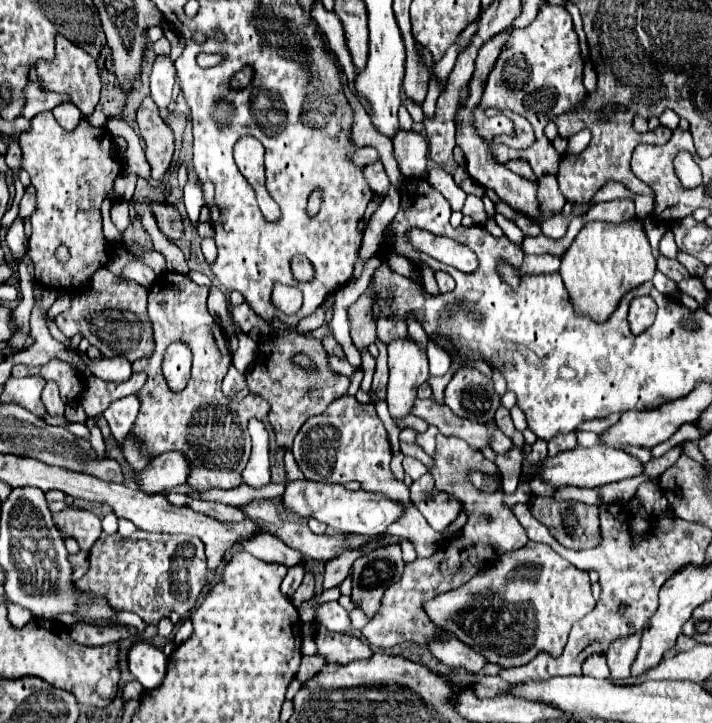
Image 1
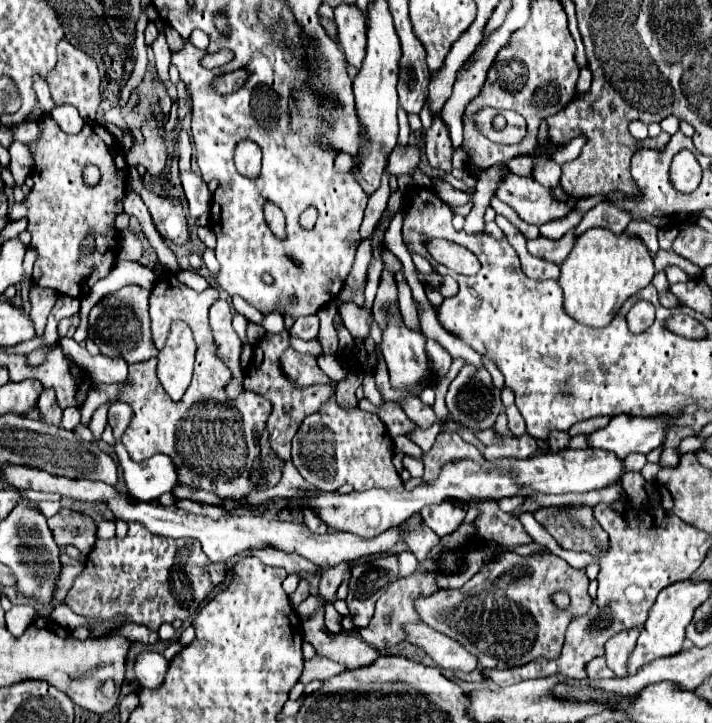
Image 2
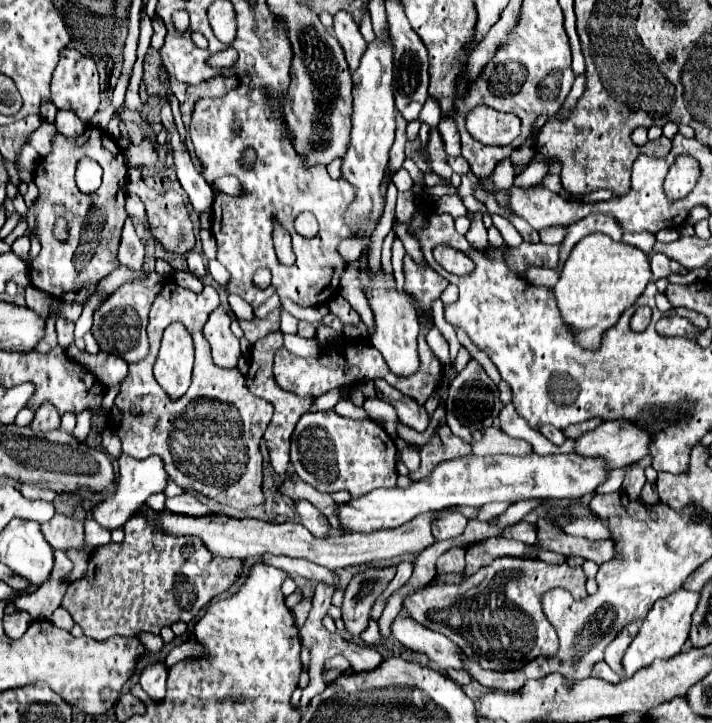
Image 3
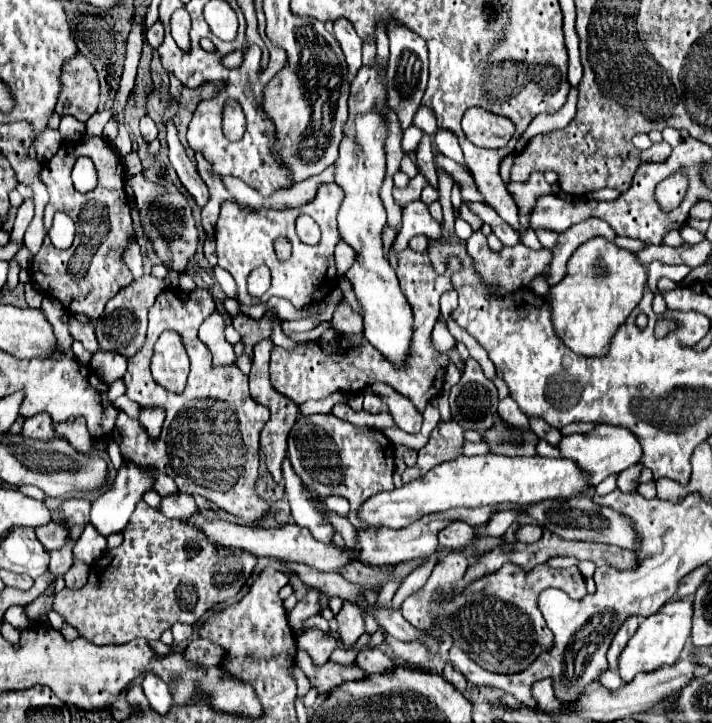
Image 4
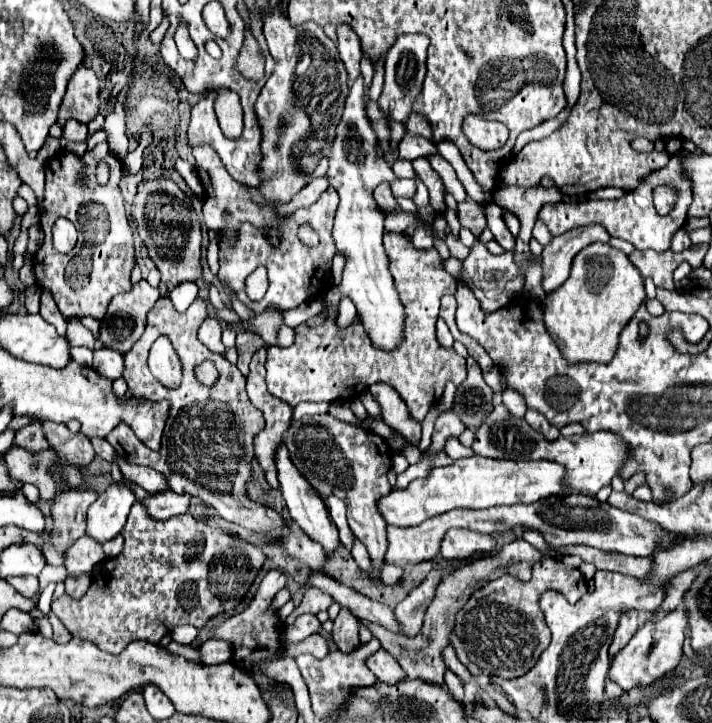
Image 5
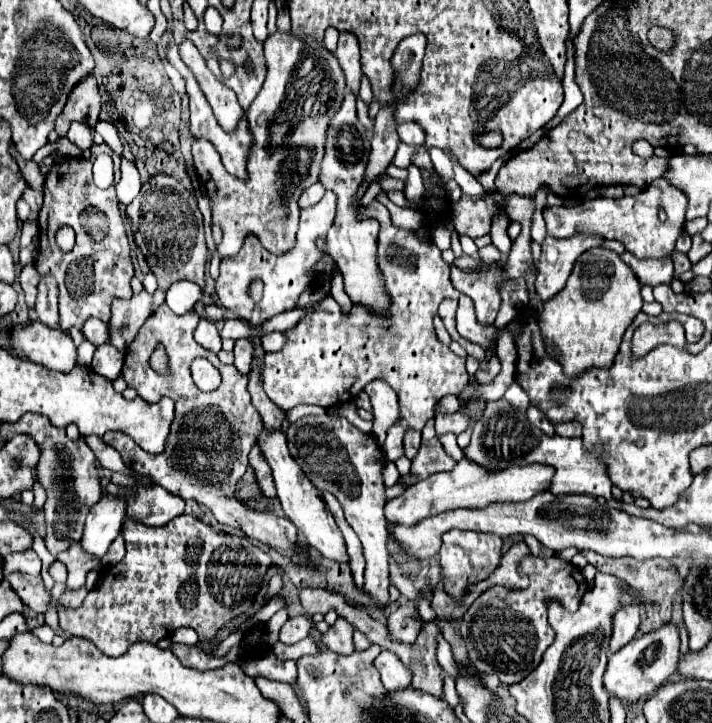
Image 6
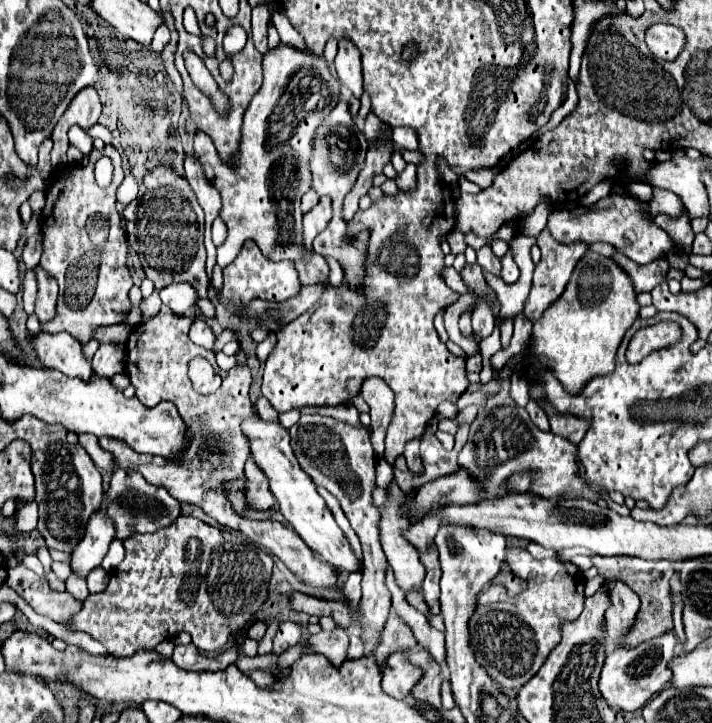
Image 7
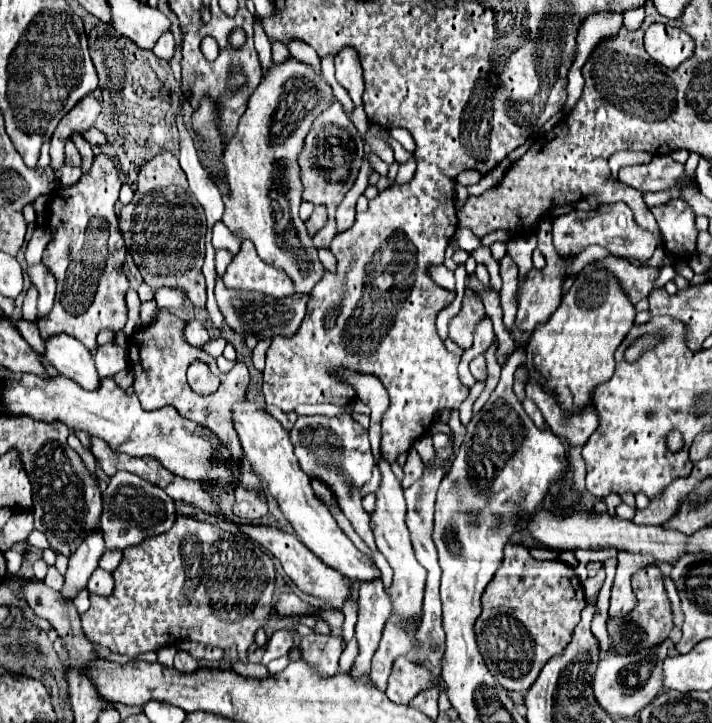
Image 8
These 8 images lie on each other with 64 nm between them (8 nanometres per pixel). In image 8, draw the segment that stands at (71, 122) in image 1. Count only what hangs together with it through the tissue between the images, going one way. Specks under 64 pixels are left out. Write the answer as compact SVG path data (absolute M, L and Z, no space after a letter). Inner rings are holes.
M76 132L76 134L72 134L72 136L70 136L70 140L76 144L76 148L78 148L80 156L82 156L82 172L88 172L88 168L90 168L90 164L92 164L92 158L94 158L90 142L88 142L88 140L84 140L84 138L82 138L82 134L78 134L78 132Z

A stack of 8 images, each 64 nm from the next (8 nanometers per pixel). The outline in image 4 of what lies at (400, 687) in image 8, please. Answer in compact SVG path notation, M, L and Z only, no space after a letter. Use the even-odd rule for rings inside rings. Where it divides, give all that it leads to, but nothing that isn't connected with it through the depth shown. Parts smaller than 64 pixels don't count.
M360 650L356 656L356 664L360 664L360 668L364 668L364 672L368 674L378 674L378 672L386 672L388 668L396 666L396 662L392 658L388 658L384 652L380 650Z

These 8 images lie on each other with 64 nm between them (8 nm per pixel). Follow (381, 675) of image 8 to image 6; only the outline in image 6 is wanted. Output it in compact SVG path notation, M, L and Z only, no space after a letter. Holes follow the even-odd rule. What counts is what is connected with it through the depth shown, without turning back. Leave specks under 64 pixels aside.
M408 600L406 604L400 604L394 612L390 612L388 630L394 640L410 642L410 644L412 644L412 640L416 640L422 622L416 620L416 616L412 616L412 612L418 612L414 600Z

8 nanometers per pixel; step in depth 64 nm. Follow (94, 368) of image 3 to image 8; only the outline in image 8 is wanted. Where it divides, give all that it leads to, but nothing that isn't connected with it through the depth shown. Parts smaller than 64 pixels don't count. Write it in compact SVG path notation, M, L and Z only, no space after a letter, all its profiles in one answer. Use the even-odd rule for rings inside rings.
M104 344L96 350L96 370L100 378L114 376L116 372L124 370L128 366L128 346L116 346L116 344Z

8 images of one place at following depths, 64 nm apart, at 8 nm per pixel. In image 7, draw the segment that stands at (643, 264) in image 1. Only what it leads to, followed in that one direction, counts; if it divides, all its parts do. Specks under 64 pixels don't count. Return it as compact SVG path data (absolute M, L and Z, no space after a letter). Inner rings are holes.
M586 252L576 264L572 272L572 280L568 282L568 288L562 292L556 304L552 304L552 308L548 308L548 312L544 312L544 316L534 322L530 352L538 356L542 364L554 370L556 378L564 384L568 392L576 394L590 378L610 374L614 370L616 350L626 330L636 320L638 310L640 310L640 304L636 300L636 290L632 290L630 276L612 258L596 254L596 252Z

